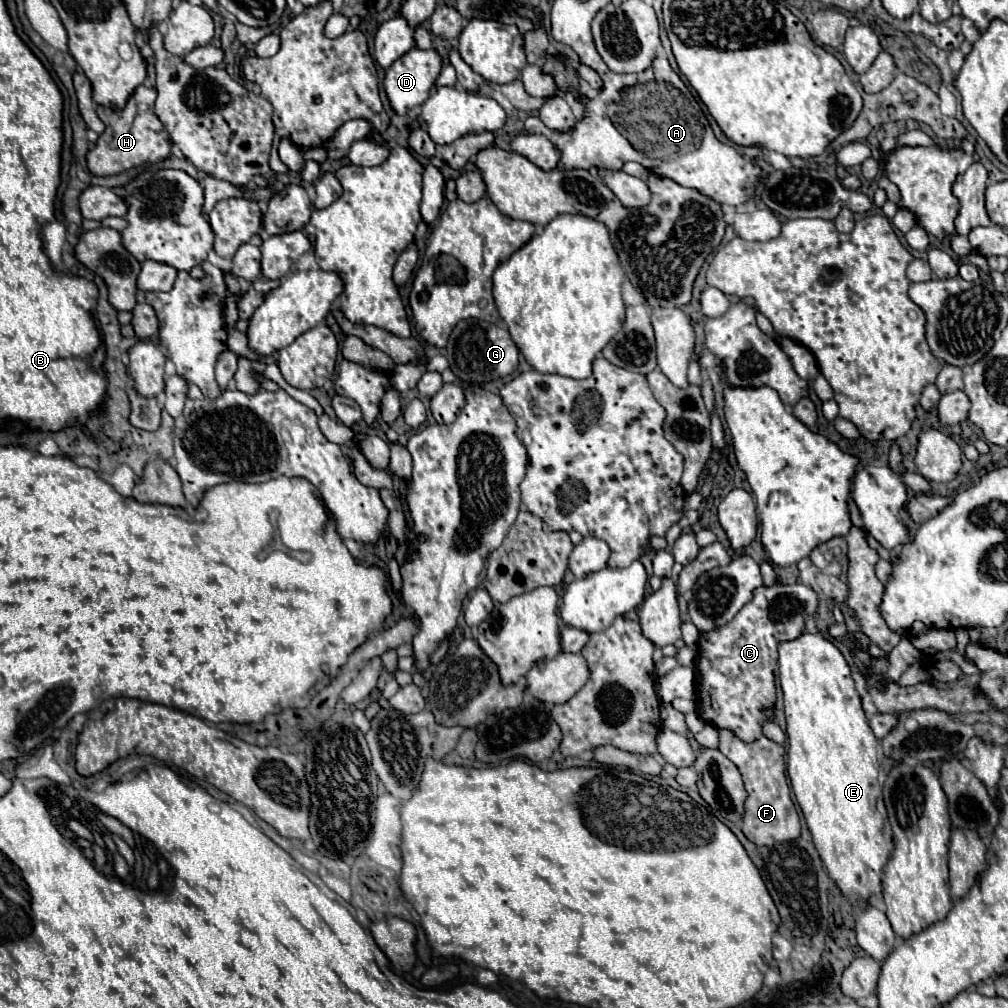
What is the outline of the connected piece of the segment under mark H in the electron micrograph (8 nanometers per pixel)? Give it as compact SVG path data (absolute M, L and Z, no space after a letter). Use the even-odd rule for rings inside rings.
M140 85L128 99L124 111L112 111L108 107L98 107L98 117L106 123L106 131L100 135L94 149L88 153L88 169L98 175L118 175L130 167L140 167L146 163L158 163L172 155L172 139L160 119L154 113L156 89Z

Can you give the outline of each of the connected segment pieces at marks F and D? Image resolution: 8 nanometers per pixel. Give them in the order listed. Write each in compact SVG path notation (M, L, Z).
M722 729L720 751L740 769L744 777L744 785L748 791L746 813L742 819L744 835L752 843L766 847L772 847L778 841L794 841L796 837L800 837L800 819L794 809L794 803L790 801L790 787L786 781L784 747L764 735L752 743L746 743L740 741L732 731Z
M412 49L404 57L400 57L386 71L386 77L384 77L384 91L388 95L388 101L390 101L392 109L398 115L408 115L408 113L416 111L428 99L428 95L430 95L430 91L434 87L434 81L436 81L438 73L440 73L440 67L442 67L442 59L434 49L430 49L430 51Z

